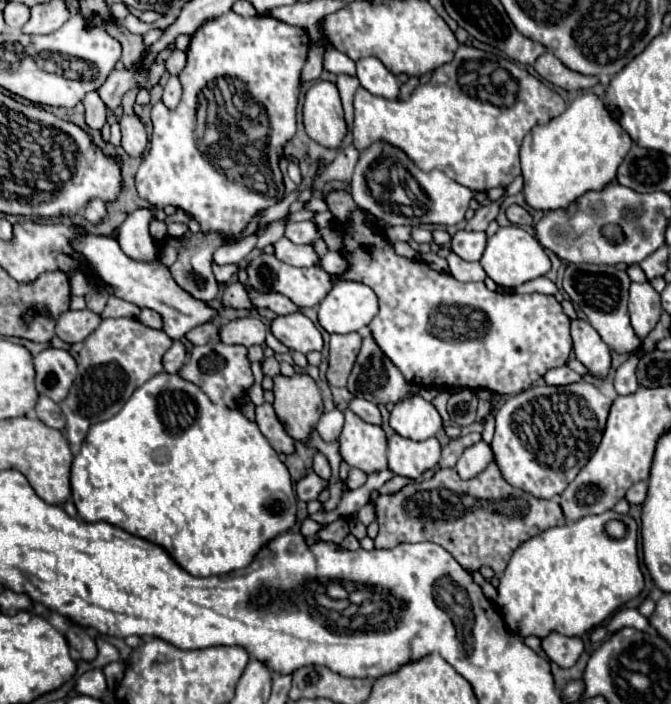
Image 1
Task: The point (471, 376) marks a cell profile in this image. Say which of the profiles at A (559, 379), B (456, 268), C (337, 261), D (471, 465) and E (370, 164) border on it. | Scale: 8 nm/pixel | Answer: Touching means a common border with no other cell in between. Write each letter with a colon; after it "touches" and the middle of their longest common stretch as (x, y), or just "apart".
A: touches (552, 367)
B: touches (463, 281)
C: touches (346, 264)
D: apart
E: touches (366, 210)

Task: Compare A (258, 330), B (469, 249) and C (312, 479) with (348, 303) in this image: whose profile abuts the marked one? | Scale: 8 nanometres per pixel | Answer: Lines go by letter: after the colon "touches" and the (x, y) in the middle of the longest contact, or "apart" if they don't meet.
A: apart
B: apart
C: apart

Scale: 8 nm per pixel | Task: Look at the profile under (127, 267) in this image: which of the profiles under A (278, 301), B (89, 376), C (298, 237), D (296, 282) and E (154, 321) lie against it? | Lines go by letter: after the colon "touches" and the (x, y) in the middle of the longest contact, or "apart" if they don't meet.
A: apart
B: touches (167, 335)
C: apart
D: apart
E: touches (156, 313)

